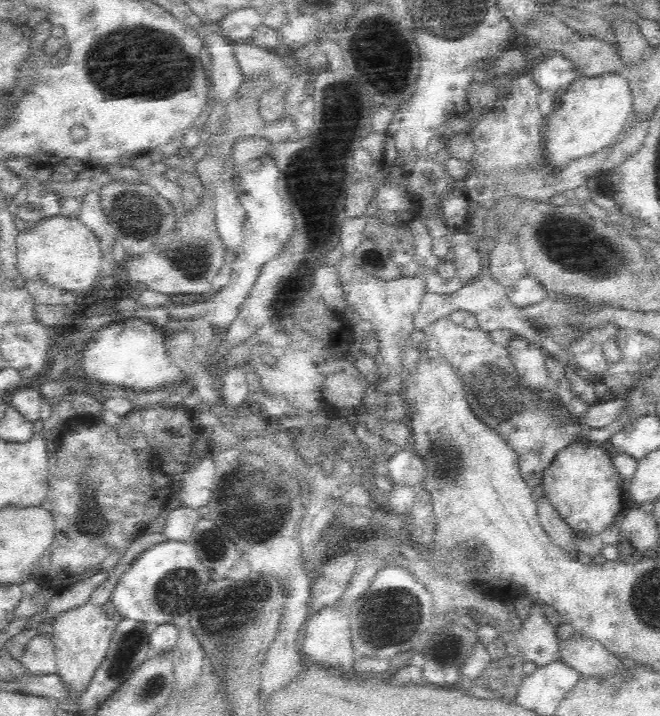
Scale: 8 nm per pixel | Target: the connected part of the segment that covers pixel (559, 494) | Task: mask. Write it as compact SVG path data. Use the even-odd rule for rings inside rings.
M588 440L574 442L558 452L554 462L543 472L541 484L545 499L580 538L599 535L617 524L616 516L620 514L626 497L613 457L599 444Z

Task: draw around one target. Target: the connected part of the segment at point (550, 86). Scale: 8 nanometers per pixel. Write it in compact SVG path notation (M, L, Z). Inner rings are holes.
M552 56L544 59L540 64L531 66L530 72L540 90L566 90L574 79L579 76L577 68L563 56Z

